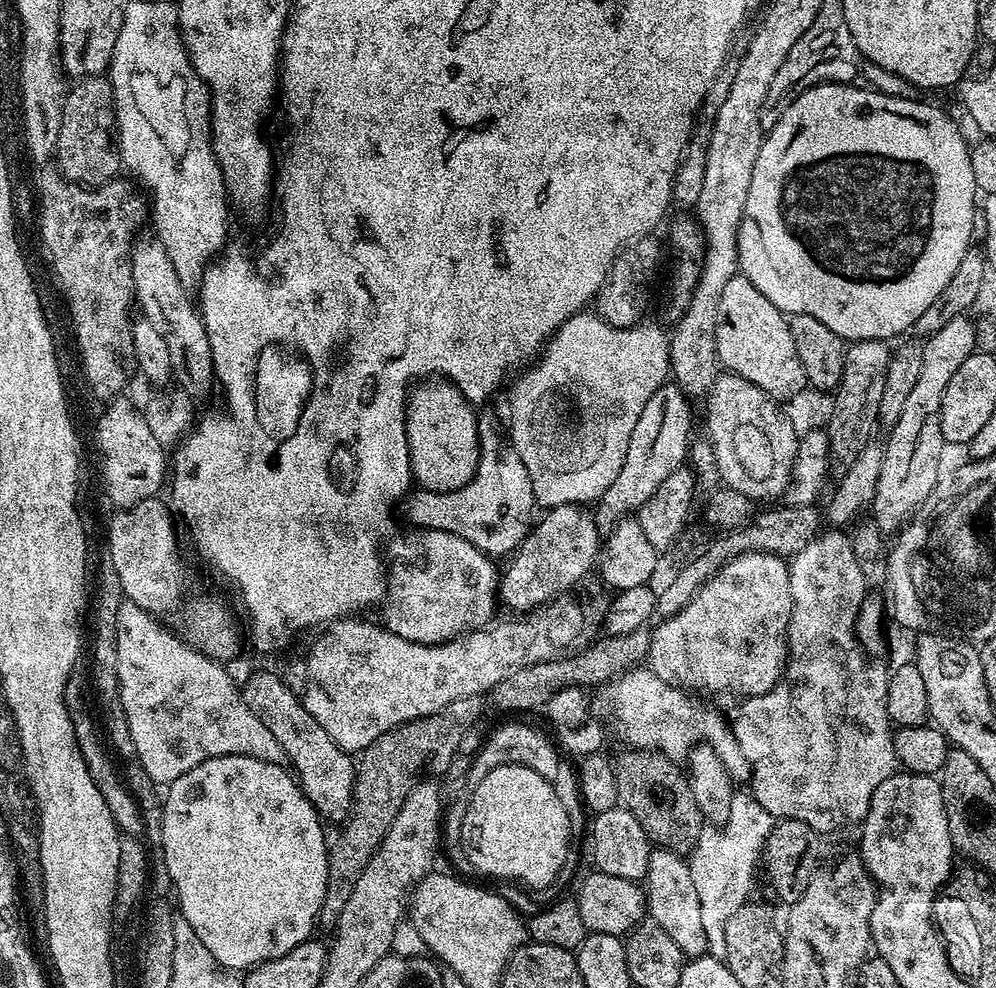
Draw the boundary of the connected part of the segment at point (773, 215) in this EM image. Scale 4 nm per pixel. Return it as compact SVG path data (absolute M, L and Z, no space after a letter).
M819 84L816 88L806 90L791 106L780 113L776 125L767 129L758 150L758 162L754 162L754 178L750 178L750 194L746 198L746 210L738 230L738 246L736 249L740 259L739 271L746 278L750 278L750 282L754 282L754 286L758 286L758 290L762 290L762 294L766 294L766 298L770 298L770 302L774 302L774 306L778 306L780 312L792 316L810 314L810 318L818 318L818 322L830 326L830 330L834 330L834 334L838 334L841 340L845 342L855 342L857 340L883 340L888 342L891 341L891 336L896 336L899 332L906 331L907 328L911 329L916 320L922 318L922 314L926 314L926 310L934 302L934 298L938 298L938 294L942 294L942 289L948 285L950 278L954 278L954 270L958 270L958 262L962 262L962 258L973 247L972 236L974 237L978 215L978 191L971 170L970 146L963 140L955 119L951 115L948 114L947 116L942 109L935 108L932 104L922 104L923 102L919 99L904 101L902 98L888 97L886 94L869 90L864 86L856 87L852 84Z

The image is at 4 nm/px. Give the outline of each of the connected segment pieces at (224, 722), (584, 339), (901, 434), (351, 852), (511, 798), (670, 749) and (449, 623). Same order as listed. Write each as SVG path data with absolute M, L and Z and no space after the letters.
M125 599L116 615L120 705L126 714L130 738L134 738L134 750L138 750L138 758L146 774L151 774L160 786L167 786L194 766L215 756L249 756L283 765L286 757L282 746L278 746L278 738L274 738L274 734L262 726L254 710L246 706L244 693L224 669L227 667L221 661L204 656L187 639L180 637L179 640L168 628L171 627L165 626L130 599Z
M595 311L575 312L544 345L535 363L528 366L533 366L533 368L525 367L523 369L525 372L513 382L512 393L508 396L508 420L512 423L510 439L514 450L518 450L518 458L522 458L522 466L526 466L526 474L530 474L534 498L541 509L547 510L567 504L591 505L600 499L603 492L610 486L610 482L614 482L614 478L618 478L618 470L622 470L622 462L626 462L626 446L630 446L630 434L634 431L635 424L638 423L638 417L642 415L642 409L645 408L646 402L650 402L650 394L654 394L654 390L663 386L670 376L669 333L663 332L656 324L648 323L641 322L631 324L628 328L615 328L596 315Z
M967 315L954 318L954 322L946 322L942 330L931 333L923 341L922 367L918 373L918 378L914 382L914 387L910 389L910 395L906 398L906 407L902 409L902 415L898 422L890 425L892 432L888 436L888 441L883 441L882 447L884 457L882 458L882 474L878 474L878 490L874 490L874 498L870 505L870 519L878 526L882 534L895 534L900 531L900 525L916 511L916 507L924 501L930 490L942 475L942 468L939 468L940 459L944 456L946 445L942 438L942 422L940 421L940 411L942 410L942 394L946 394L946 386L950 383L950 378L954 378L954 370L970 358L970 354L977 351L978 341L976 338L976 324L968 321Z
M466 695L455 699L441 710L391 728L361 752L356 764L355 786L352 787L352 811L339 829L340 834L329 843L326 894L317 916L317 925L321 929L335 929L356 878L368 864L408 793L416 785L420 776L418 772L427 761L434 763L438 770L449 766L456 750L465 741L467 728L479 723L484 702L485 695Z
M503 764L494 770L490 770L486 774L486 778L482 778L480 784L475 785L471 789L472 797L467 797L464 806L464 817L462 818L462 830L458 837L463 855L468 856L468 860L480 872L485 872L488 876L497 876L500 880L517 880L526 887L544 888L548 884L548 880L552 880L556 876L556 872L560 872L564 868L564 836L566 840L566 817L564 815L564 807L558 798L558 794L551 788L550 782L546 782L546 778L542 778L542 774L538 774L534 770L530 770L526 766L518 766L517 764Z
M635 666L621 672L615 679L600 684L595 692L590 700L591 707L611 735L613 732L618 739L625 740L625 745L650 748L677 762L687 761L688 753L705 739L712 724L712 716L703 699L693 699L685 689L662 682L662 678L647 666Z
M430 528L412 530L405 538L403 554L410 558L418 546L424 558L418 569L408 570L398 556L386 568L386 591L382 601L383 623L394 634L419 644L443 644L469 630L487 625L498 605L497 561L470 546L466 538L449 532L436 535Z

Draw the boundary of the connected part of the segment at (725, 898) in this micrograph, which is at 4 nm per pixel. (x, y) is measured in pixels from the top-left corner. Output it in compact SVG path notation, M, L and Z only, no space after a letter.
M733 791L730 798L730 816L722 825L705 826L687 857L690 878L702 906L702 927L706 930L707 955L718 961L724 962L728 959L726 922L734 918L734 914L743 904L749 903L752 879L758 876L758 863L773 823L774 817L762 810L762 806L758 806L751 791Z

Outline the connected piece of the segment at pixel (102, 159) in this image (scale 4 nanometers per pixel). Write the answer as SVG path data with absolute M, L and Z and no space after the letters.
M107 75L81 76L76 84L67 89L62 106L62 122L58 126L58 142L54 153L54 164L63 174L65 180L73 180L75 184L99 186L117 179L122 172L120 149L116 138L116 99L112 89L112 81Z

